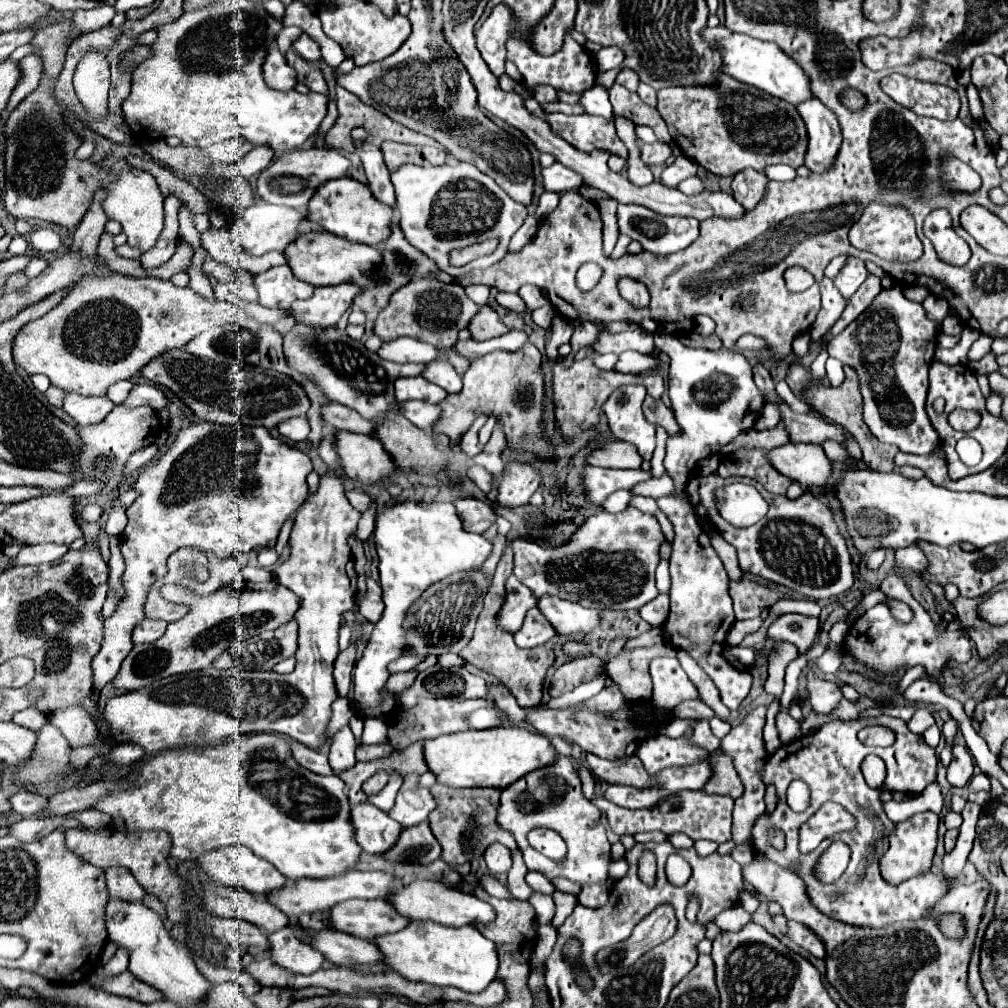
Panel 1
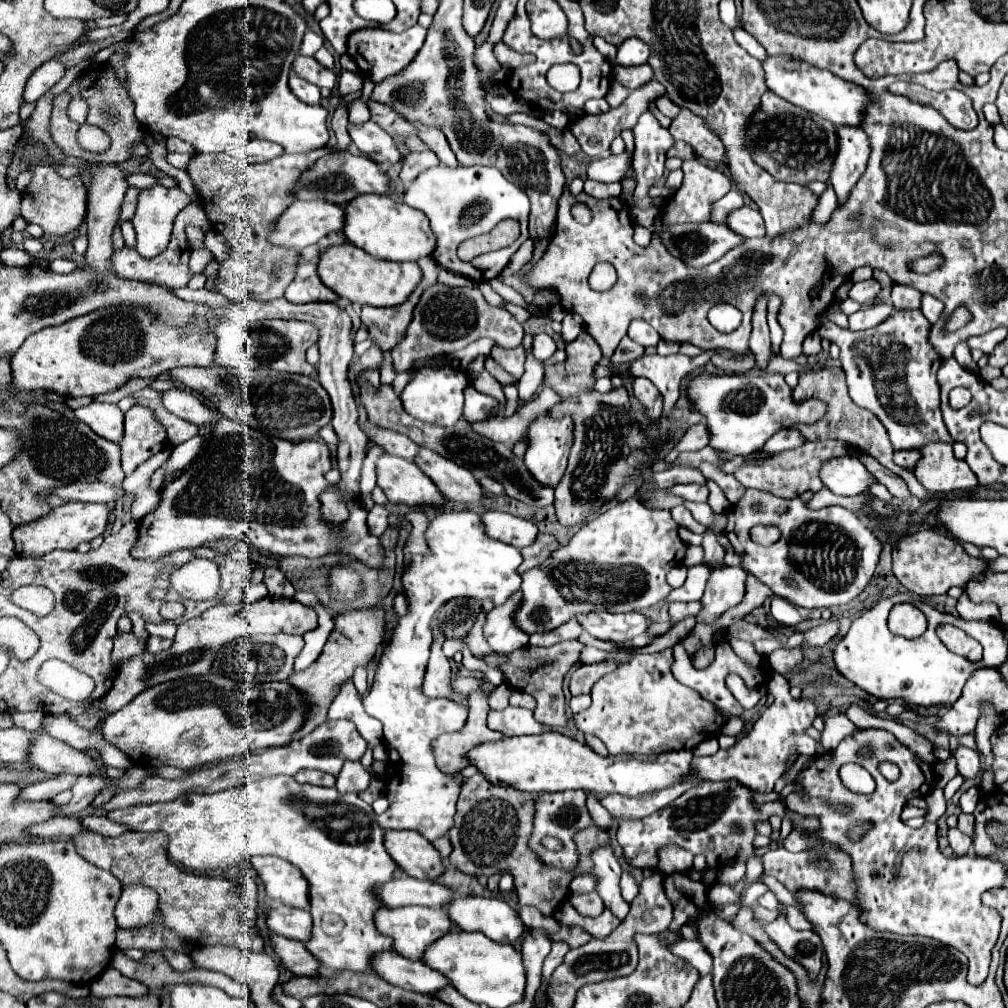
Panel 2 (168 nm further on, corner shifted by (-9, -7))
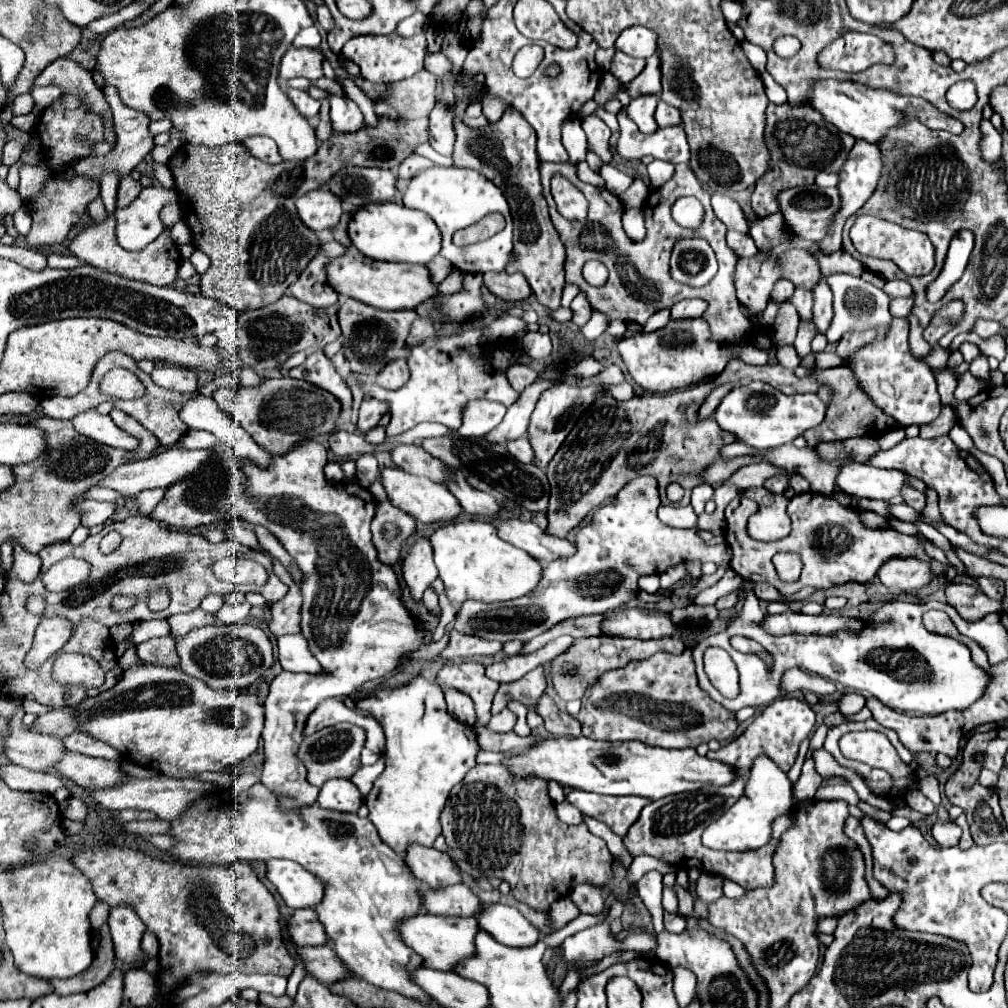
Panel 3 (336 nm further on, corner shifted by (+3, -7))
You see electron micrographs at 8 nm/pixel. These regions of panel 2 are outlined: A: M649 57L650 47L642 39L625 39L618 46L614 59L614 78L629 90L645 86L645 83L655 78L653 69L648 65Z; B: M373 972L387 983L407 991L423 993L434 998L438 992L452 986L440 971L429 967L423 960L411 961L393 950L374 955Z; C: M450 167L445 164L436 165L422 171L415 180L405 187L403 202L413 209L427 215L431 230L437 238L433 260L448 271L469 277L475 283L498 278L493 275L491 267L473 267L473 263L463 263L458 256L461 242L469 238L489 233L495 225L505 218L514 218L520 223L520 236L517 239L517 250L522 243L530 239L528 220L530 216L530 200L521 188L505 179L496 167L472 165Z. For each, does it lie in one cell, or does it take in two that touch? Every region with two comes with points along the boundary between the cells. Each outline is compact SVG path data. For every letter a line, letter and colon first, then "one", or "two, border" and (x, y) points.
A: two, border (647, 63), (630, 65), (614, 65)
B: one
C: one

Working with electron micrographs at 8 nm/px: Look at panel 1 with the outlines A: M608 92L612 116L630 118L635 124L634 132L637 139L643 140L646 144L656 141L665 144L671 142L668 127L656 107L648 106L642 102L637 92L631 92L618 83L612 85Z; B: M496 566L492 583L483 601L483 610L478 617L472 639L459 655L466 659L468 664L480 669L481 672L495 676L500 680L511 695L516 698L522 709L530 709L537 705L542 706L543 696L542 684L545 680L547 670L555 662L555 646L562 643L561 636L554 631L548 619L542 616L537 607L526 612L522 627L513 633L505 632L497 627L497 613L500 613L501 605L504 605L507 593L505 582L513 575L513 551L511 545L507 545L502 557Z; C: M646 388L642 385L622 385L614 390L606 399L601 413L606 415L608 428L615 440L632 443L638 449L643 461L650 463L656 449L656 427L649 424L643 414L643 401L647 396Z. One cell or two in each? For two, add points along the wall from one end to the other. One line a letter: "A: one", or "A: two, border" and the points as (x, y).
A: two, border (635, 125), (638, 123), (647, 125), (658, 140)
B: two, border (556, 635), (547, 642), (526, 648), (519, 647), (514, 640)
C: one

